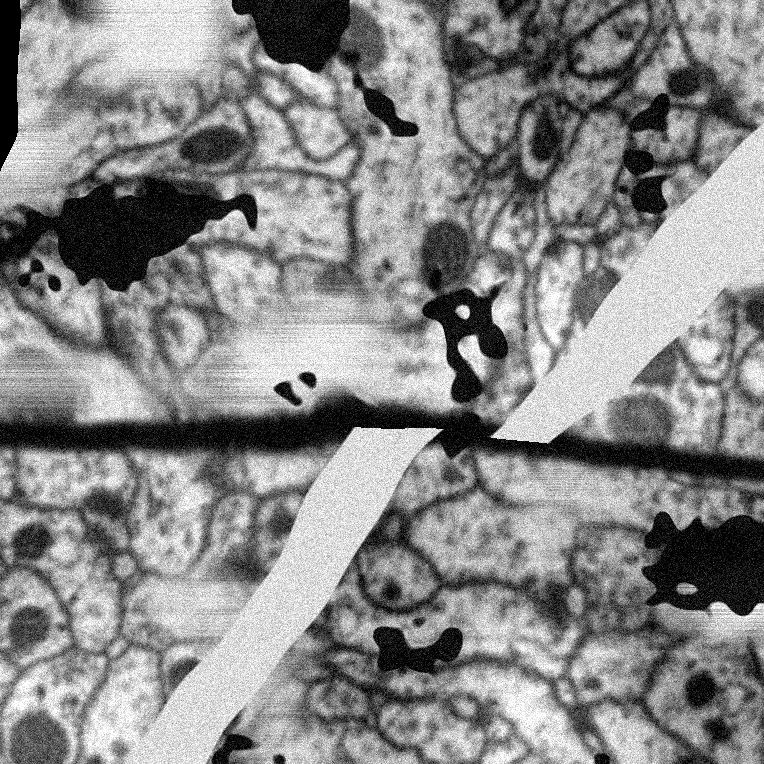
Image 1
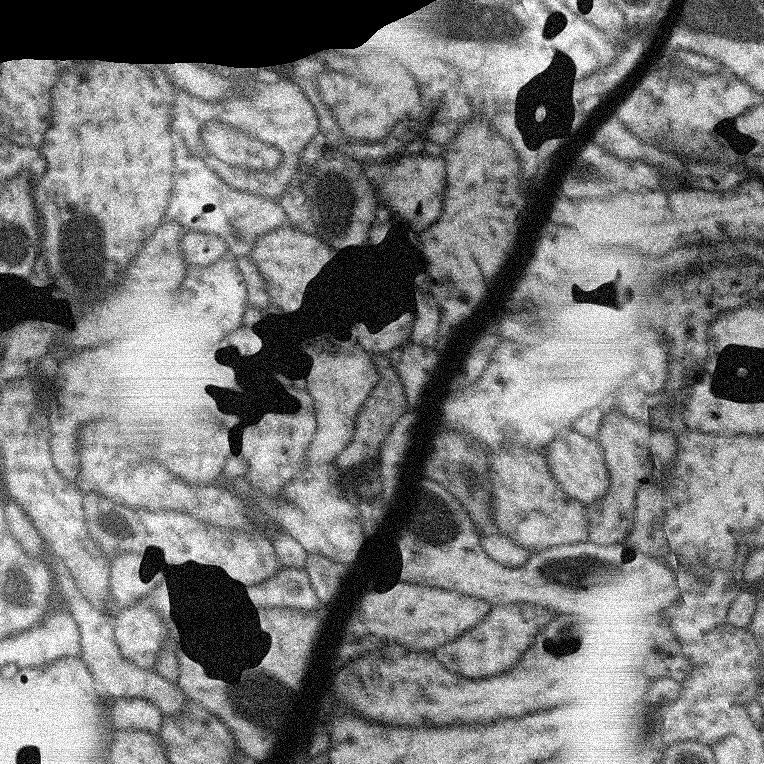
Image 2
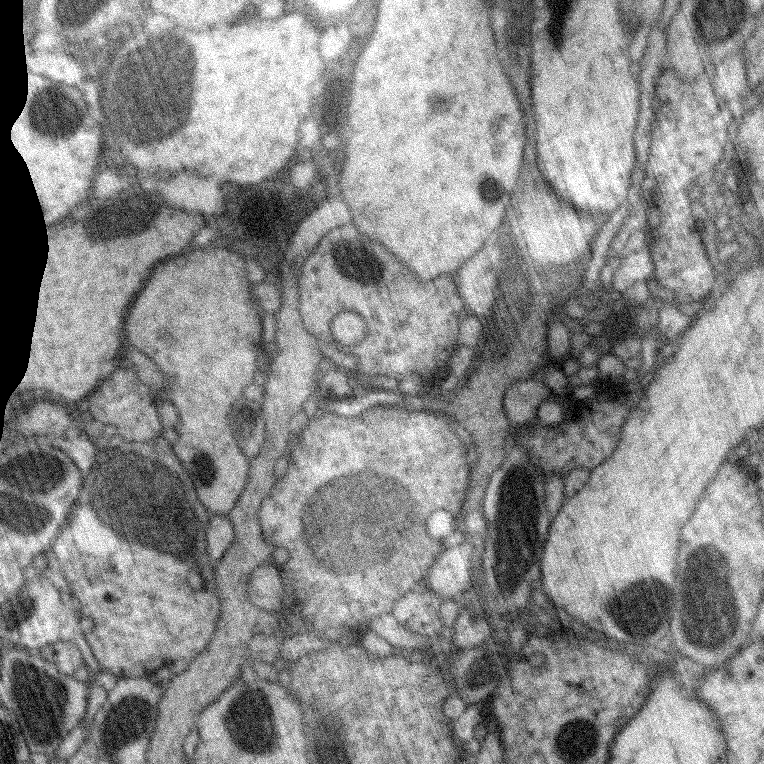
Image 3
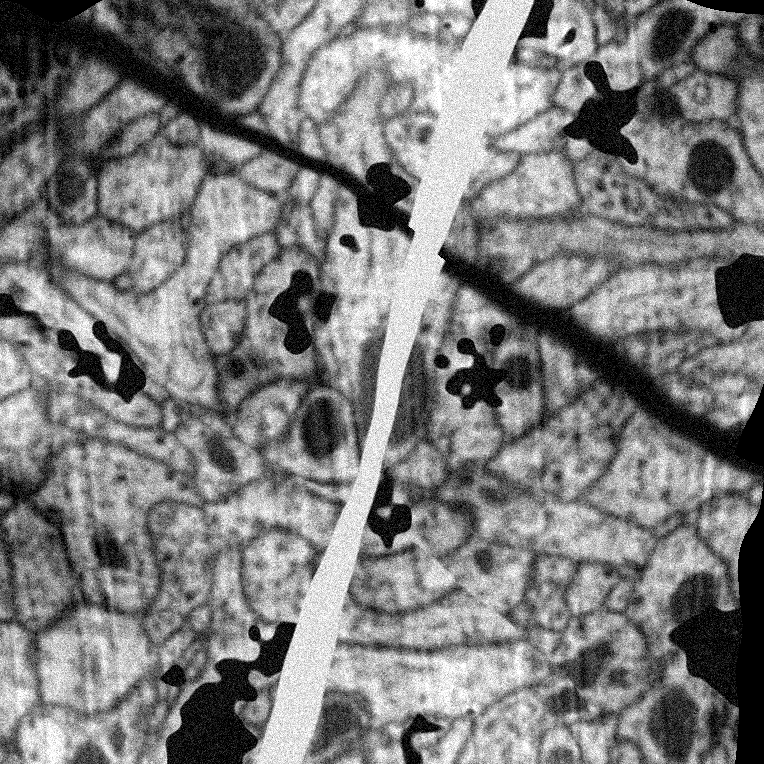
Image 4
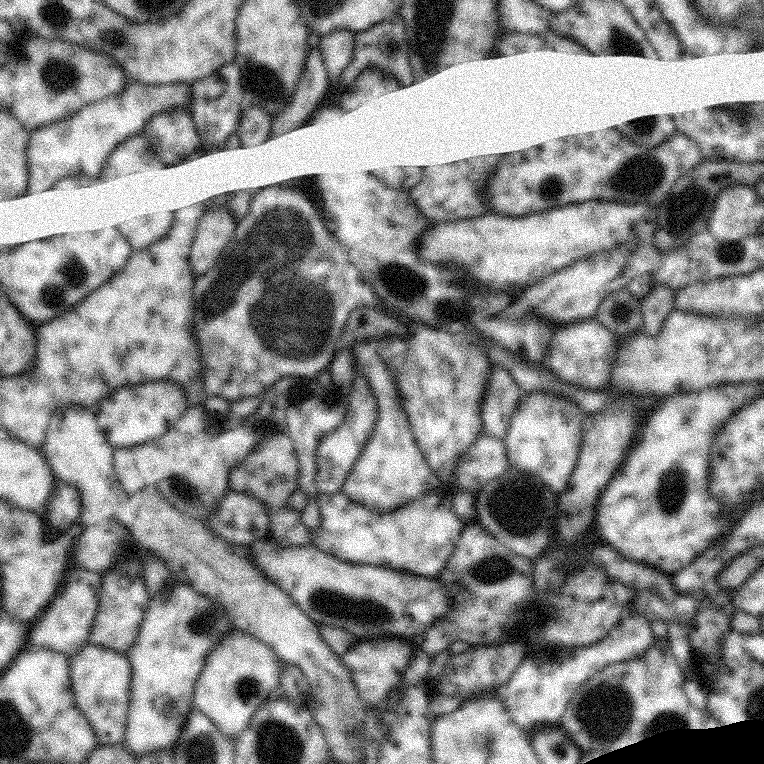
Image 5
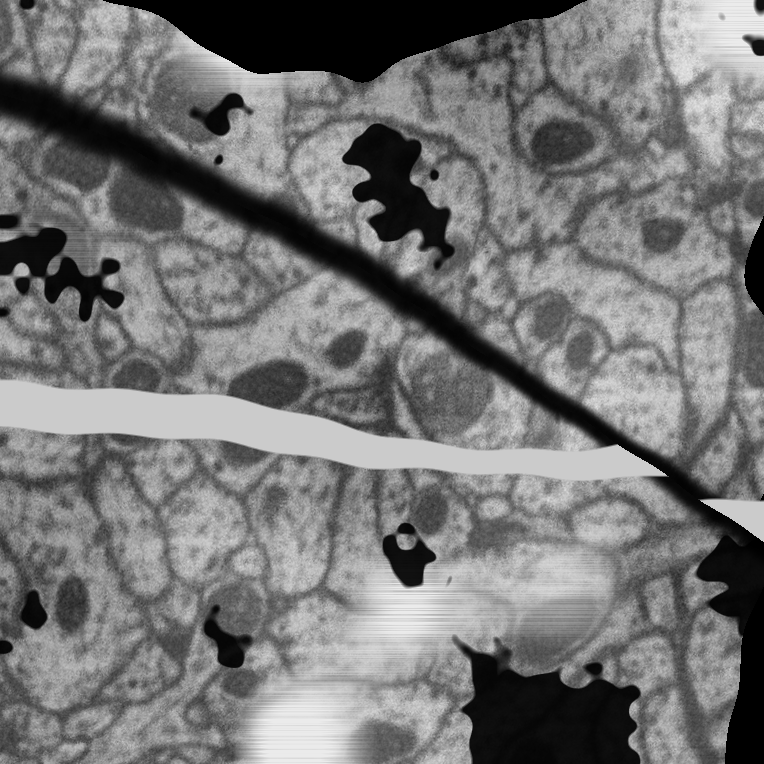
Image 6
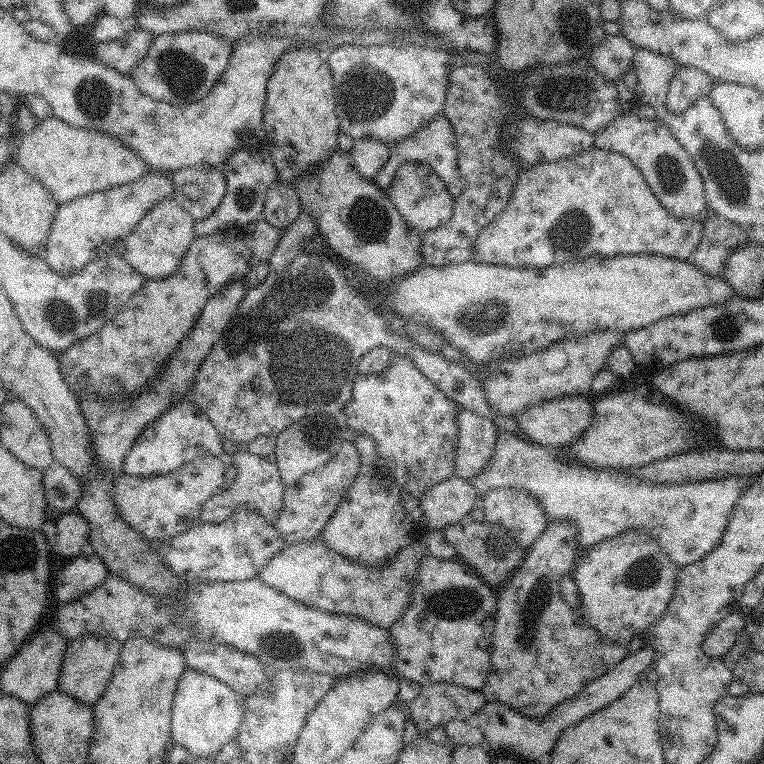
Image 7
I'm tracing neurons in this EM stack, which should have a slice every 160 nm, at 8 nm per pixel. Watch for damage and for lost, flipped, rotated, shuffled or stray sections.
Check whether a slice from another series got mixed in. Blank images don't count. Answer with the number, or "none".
3

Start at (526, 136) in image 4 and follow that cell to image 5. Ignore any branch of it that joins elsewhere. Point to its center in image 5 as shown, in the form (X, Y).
(519, 15)

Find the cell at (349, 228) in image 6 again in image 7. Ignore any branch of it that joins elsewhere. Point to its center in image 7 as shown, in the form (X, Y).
(434, 146)

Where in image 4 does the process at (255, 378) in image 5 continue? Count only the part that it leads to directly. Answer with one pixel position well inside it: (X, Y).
(157, 252)

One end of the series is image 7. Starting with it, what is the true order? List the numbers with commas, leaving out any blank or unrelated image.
7, 5, 6, 1, 2, 4

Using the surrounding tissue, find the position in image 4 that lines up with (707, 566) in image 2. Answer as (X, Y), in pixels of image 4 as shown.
(602, 543)

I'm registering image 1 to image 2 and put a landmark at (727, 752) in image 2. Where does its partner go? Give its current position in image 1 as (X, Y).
(147, 667)

